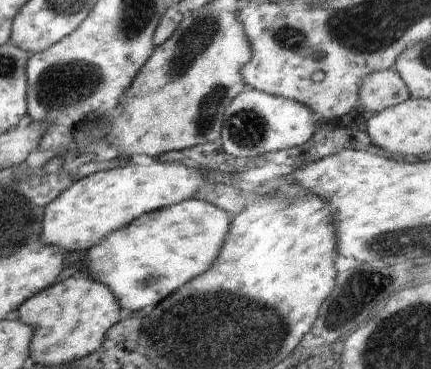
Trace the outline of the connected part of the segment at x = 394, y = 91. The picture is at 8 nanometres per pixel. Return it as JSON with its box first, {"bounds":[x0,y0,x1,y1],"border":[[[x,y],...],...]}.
{"bounds":[359,69,411,113],"border":[[[393,69],[373,72],[364,77],[359,88],[359,105],[378,113],[411,97],[405,82]]]}

